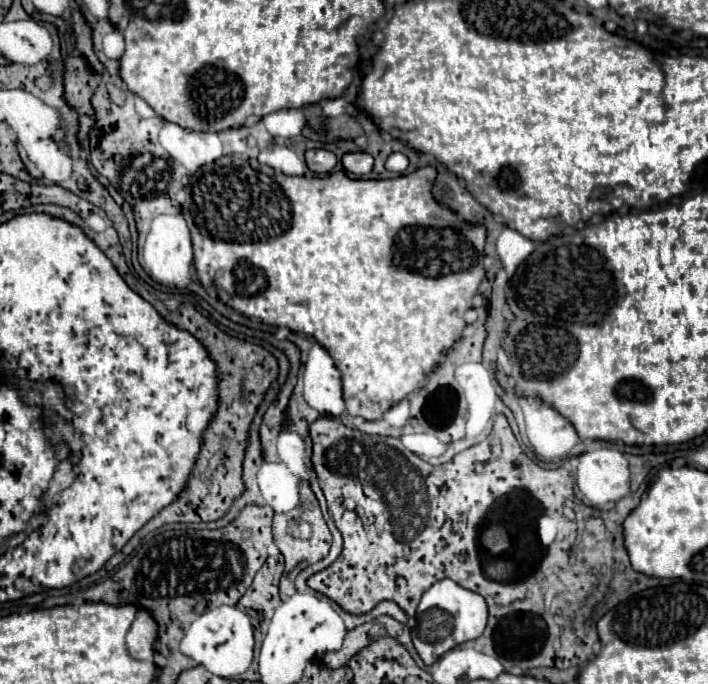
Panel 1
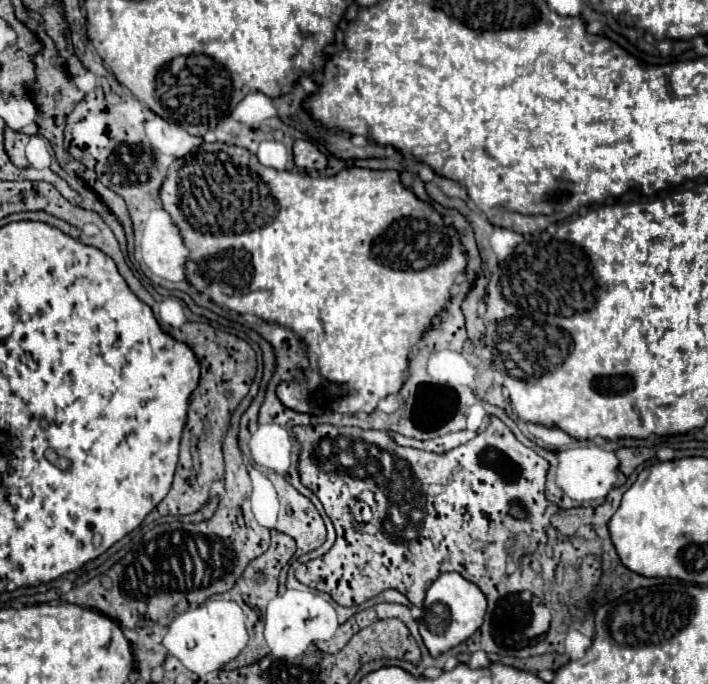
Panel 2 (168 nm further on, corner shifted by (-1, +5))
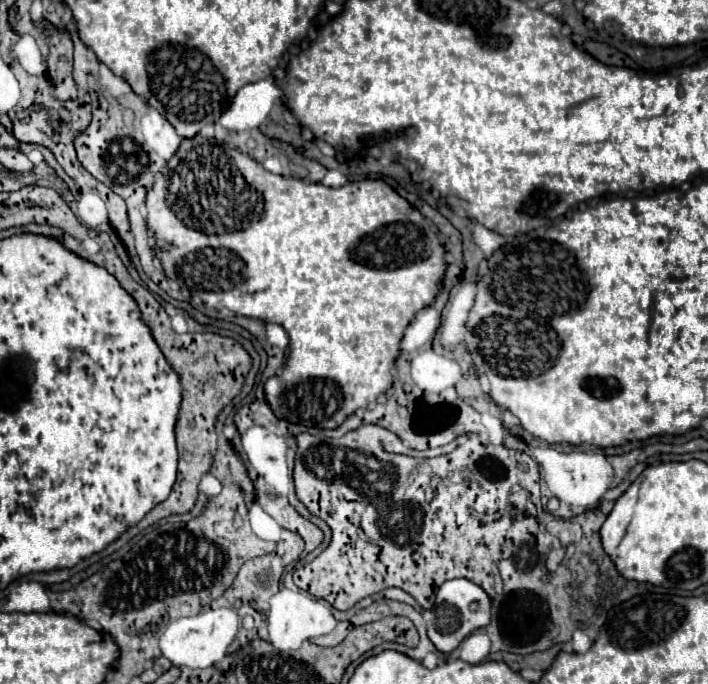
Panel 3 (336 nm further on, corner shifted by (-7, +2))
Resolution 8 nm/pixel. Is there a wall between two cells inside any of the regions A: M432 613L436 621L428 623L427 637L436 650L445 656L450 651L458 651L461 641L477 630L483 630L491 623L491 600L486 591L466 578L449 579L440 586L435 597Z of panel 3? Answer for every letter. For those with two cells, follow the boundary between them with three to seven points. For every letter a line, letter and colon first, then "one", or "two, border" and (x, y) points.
A: one

